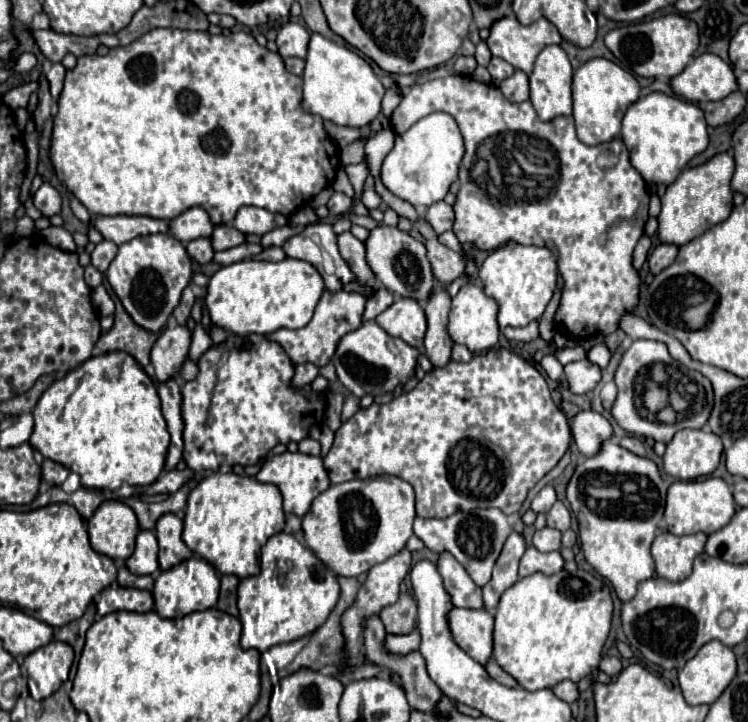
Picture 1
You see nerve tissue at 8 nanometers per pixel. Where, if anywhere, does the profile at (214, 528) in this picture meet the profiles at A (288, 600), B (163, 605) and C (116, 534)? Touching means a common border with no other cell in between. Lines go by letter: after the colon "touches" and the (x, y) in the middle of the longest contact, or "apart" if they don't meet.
A: touches (259, 554)
B: touches (208, 562)
C: apart

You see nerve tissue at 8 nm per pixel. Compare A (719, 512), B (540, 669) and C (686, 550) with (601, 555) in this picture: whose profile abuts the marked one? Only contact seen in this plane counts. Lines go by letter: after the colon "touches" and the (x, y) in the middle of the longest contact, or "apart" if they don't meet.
A: touches (664, 503)
B: touches (600, 576)
C: touches (651, 552)

